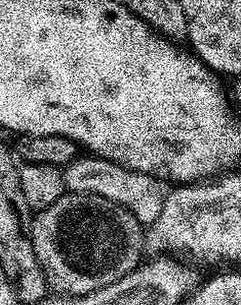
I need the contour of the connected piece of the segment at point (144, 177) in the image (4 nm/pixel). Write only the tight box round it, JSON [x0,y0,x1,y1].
[62,156,165,227]

